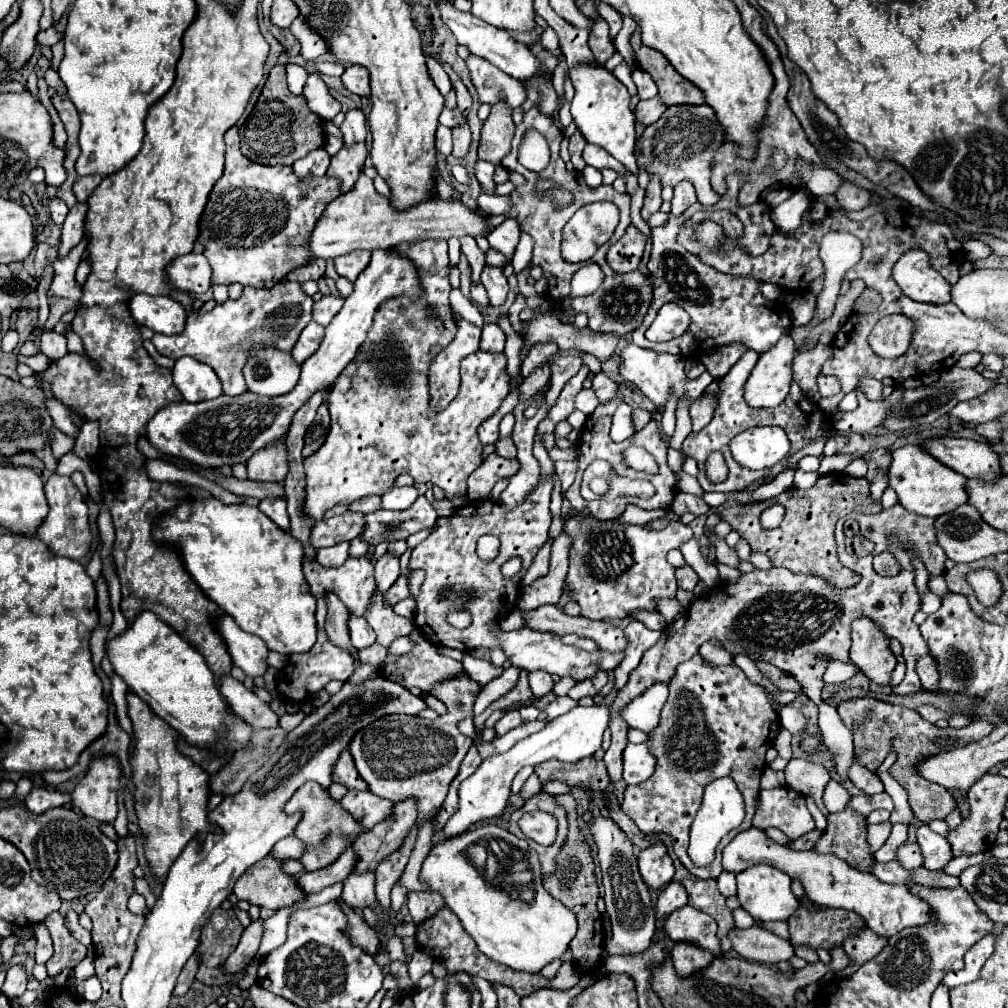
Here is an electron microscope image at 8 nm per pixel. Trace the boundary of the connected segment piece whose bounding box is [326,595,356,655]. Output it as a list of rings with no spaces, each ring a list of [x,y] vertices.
[[[330,595],[328,597],[328,615],[326,615],[326,635],[328,639],[336,645],[346,649],[350,655],[356,653],[354,645],[350,643],[350,633],[348,633],[348,609],[338,601],[338,597]]]

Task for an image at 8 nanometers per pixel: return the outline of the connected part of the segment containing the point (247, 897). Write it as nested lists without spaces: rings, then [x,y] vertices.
[[[266,855],[258,865],[252,865],[234,885],[234,895],[252,905],[278,911],[282,907],[300,901],[298,885],[294,879],[282,871],[282,861]]]

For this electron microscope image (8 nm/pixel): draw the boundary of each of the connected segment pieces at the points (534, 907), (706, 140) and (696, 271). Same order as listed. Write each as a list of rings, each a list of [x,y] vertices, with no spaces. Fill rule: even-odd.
[[[478,825],[456,837],[448,837],[432,845],[420,869],[420,883],[426,883],[430,891],[436,891],[444,897],[448,909],[460,919],[462,927],[472,935],[478,949],[494,961],[500,961],[516,971],[540,971],[554,957],[562,957],[568,949],[568,943],[576,935],[576,917],[556,899],[548,895],[542,887],[542,873],[538,853],[530,849],[528,841],[514,837],[510,831],[498,825]],[[498,841],[510,847],[522,849],[528,853],[528,863],[532,869],[534,881],[534,901],[526,903],[522,899],[512,899],[502,885],[496,885],[492,877],[486,877],[484,869],[478,869],[468,855],[468,847],[476,843]]]
[[[672,105],[654,125],[644,129],[634,151],[638,165],[644,167],[650,177],[660,177],[664,187],[676,187],[680,181],[690,181],[696,187],[696,195],[702,205],[716,205],[720,195],[710,185],[710,167],[724,141],[726,131],[710,105]]]
[[[696,203],[684,213],[684,217],[672,217],[668,225],[652,229],[652,255],[648,261],[648,271],[650,271],[650,283],[654,287],[654,293],[642,325],[632,333],[632,343],[644,349],[666,351],[682,357],[698,357],[712,347],[742,341],[748,345],[748,349],[754,349],[756,353],[764,353],[770,347],[774,347],[782,335],[790,333],[792,329],[790,313],[786,305],[778,301],[768,301],[766,305],[766,299],[760,293],[760,283],[756,279],[718,273],[714,267],[702,263],[698,255],[688,253],[678,243],[678,233],[682,231],[686,219],[690,219],[696,211],[702,211],[702,209],[706,207]],[[668,301],[680,303],[688,311],[690,327],[686,329],[684,335],[668,341],[668,345],[656,345],[648,341],[644,333],[648,325],[654,321],[654,317],[658,315],[658,309]]]

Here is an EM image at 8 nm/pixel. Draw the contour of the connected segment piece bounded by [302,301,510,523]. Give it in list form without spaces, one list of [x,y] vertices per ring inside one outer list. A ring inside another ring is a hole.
[[[390,301],[390,305],[382,305],[382,309],[378,309],[378,317],[374,317],[374,325],[362,349],[328,391],[328,411],[332,417],[328,437],[314,455],[304,459],[306,499],[302,511],[312,523],[322,521],[324,513],[336,505],[350,505],[366,495],[386,493],[386,489],[390,489],[394,479],[402,473],[410,473],[414,483],[438,485],[446,491],[446,497],[454,503],[454,507],[462,507],[466,503],[462,497],[466,493],[466,479],[482,463],[482,443],[476,429],[508,395],[510,375],[506,373],[506,357],[502,353],[476,351],[462,359],[462,383],[457,396],[440,413],[434,411],[430,407],[428,393],[428,367],[456,335],[456,331],[444,331],[444,321],[448,319],[450,317],[444,317],[442,321],[426,321],[426,313],[422,313],[418,305],[410,305],[410,301]]]

